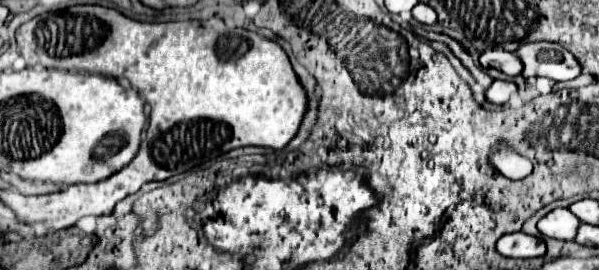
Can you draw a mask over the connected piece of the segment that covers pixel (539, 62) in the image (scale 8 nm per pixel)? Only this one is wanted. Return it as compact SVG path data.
M531 42L517 50L517 56L525 62L523 78L547 76L555 82L575 80L583 74L579 60L555 42Z

